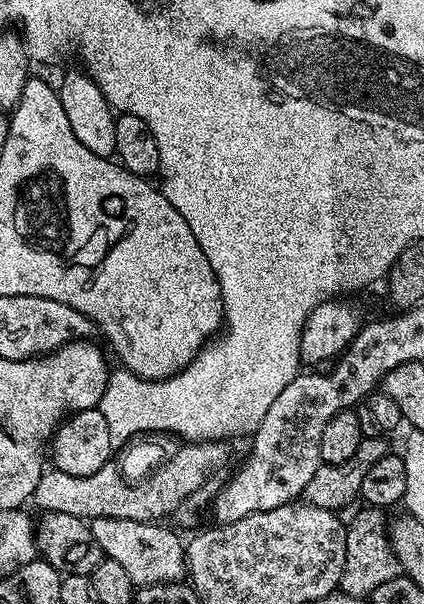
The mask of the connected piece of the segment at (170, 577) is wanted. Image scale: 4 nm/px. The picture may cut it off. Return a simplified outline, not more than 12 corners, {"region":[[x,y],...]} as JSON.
{"region":[[93,519],[134,585],[179,583],[186,543],[159,522]]}

